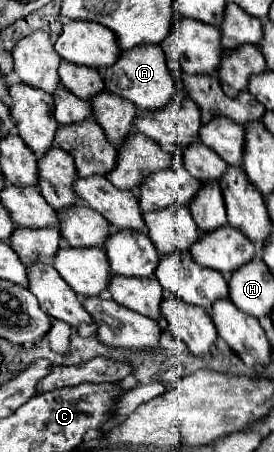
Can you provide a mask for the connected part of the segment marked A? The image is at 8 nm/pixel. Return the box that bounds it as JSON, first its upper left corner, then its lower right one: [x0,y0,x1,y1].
[104,45,176,111]

